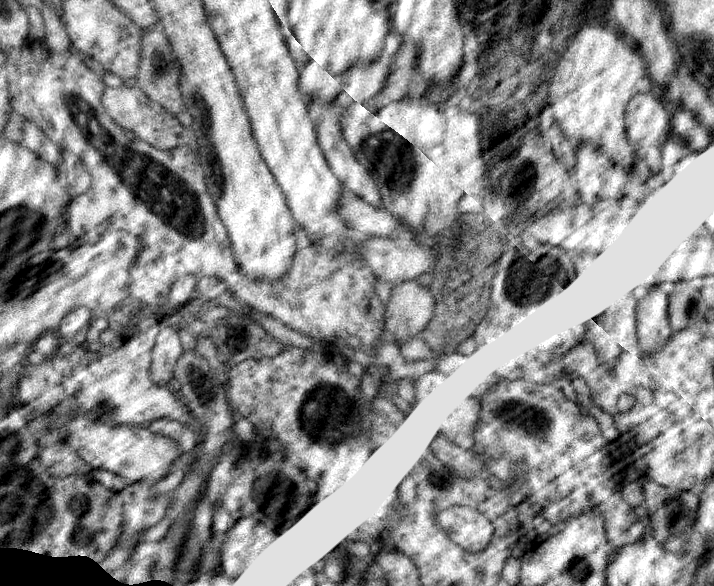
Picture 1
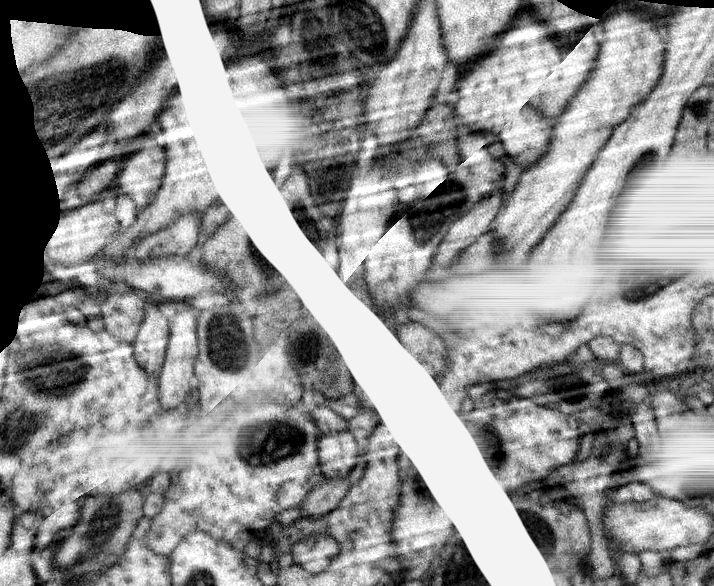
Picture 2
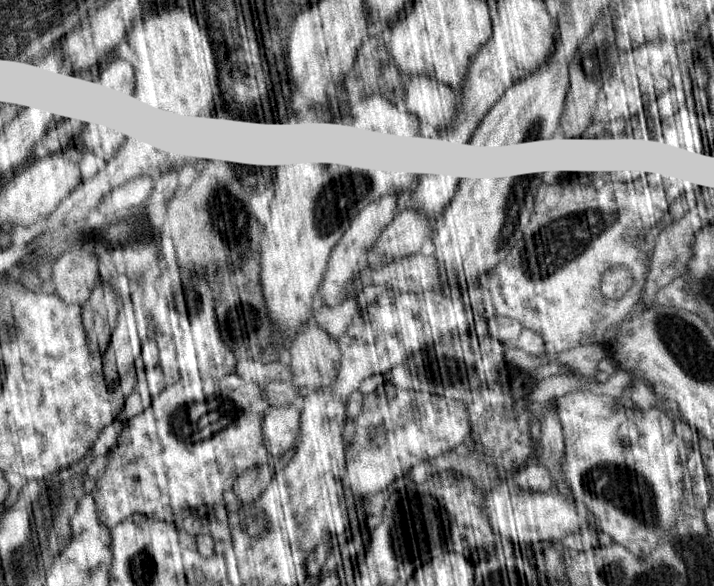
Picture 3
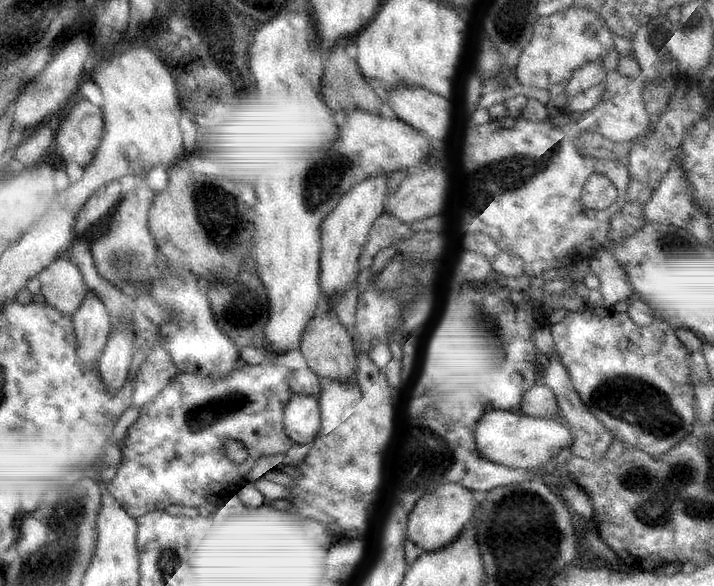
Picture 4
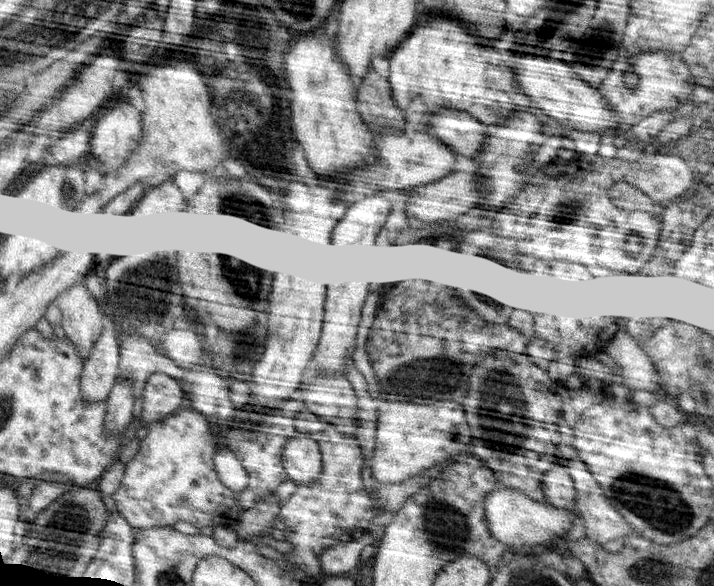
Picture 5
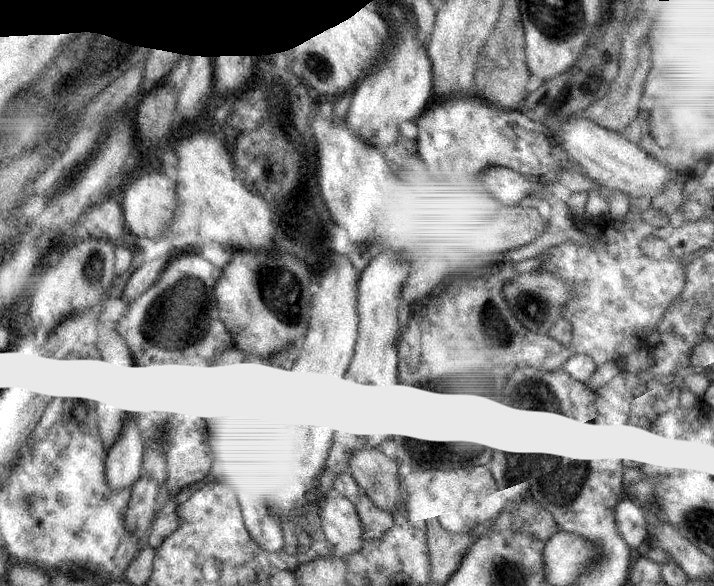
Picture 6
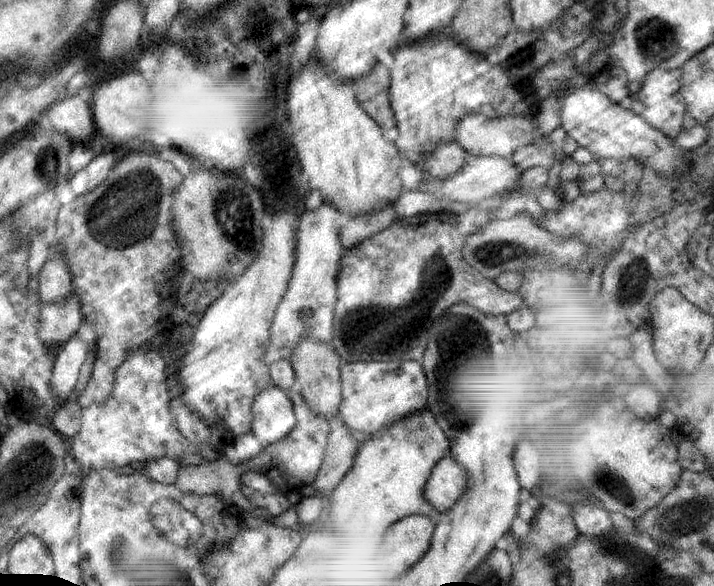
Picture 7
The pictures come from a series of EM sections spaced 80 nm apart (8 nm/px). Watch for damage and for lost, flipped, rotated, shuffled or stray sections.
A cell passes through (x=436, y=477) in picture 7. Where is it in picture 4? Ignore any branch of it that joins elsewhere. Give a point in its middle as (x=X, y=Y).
(x=508, y=439)

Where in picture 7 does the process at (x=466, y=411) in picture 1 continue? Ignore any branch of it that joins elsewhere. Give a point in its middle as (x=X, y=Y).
(x=272, y=417)

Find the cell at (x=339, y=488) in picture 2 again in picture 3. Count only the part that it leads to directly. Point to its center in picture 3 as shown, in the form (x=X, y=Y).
(x=251, y=484)

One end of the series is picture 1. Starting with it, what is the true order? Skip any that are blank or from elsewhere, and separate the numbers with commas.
1, 2, 3, 4, 5, 6, 7

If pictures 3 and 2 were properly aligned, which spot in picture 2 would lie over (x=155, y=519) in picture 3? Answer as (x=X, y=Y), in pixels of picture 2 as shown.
(x=216, y=542)

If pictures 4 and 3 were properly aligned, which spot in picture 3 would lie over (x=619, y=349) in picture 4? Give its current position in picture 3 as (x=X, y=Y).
(x=621, y=440)

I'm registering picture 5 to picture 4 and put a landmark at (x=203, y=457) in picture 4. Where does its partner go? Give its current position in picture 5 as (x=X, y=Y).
(x=206, y=479)

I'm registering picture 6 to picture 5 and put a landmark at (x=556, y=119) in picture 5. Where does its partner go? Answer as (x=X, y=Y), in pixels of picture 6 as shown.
(x=581, y=169)

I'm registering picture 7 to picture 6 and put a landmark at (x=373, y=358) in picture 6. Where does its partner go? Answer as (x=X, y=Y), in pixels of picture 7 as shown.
(x=312, y=286)

